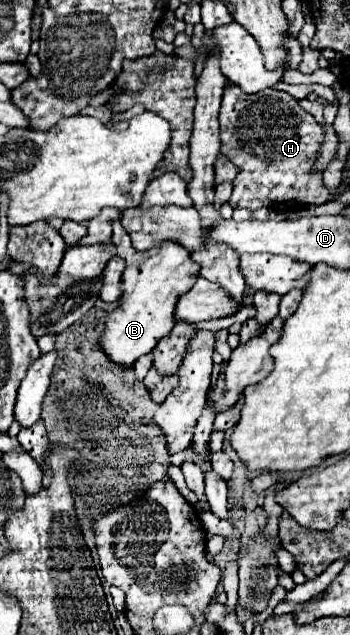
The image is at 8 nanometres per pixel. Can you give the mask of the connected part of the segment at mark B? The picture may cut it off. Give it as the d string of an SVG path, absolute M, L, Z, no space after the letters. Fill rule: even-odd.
M116 221L112 225L112 241L118 249L118 255L126 261L124 269L124 289L122 289L122 303L116 311L108 315L104 339L100 339L102 349L114 363L122 365L134 365L136 359L156 347L156 343L168 335L174 327L174 307L178 301L178 295L188 291L192 287L192 281L198 277L198 269L190 259L190 253L180 247L178 243L162 243L147 251L134 251L130 235L124 231L122 223Z

